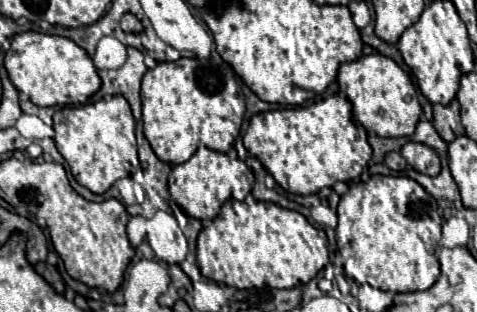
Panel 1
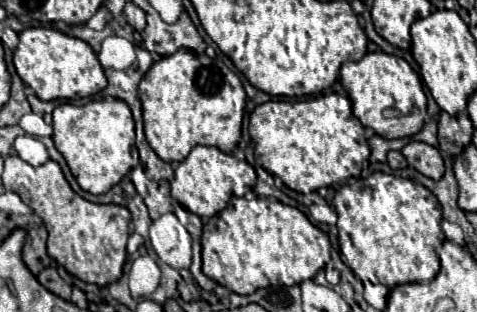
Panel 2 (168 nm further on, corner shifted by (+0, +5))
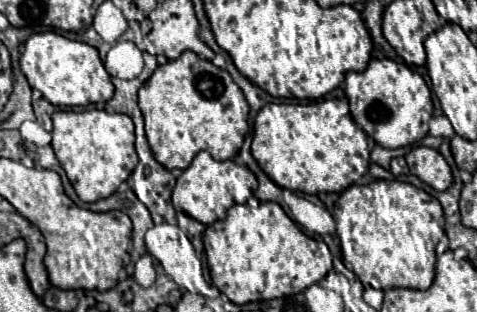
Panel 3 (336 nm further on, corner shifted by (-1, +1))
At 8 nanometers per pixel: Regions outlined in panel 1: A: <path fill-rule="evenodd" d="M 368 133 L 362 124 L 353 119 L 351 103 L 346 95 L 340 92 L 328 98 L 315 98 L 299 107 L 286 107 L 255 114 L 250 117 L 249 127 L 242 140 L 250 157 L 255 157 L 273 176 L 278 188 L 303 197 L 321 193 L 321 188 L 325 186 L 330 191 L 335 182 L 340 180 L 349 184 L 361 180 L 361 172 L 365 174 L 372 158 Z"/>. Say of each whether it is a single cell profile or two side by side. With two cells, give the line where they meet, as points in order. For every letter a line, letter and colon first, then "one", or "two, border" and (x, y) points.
A: one

